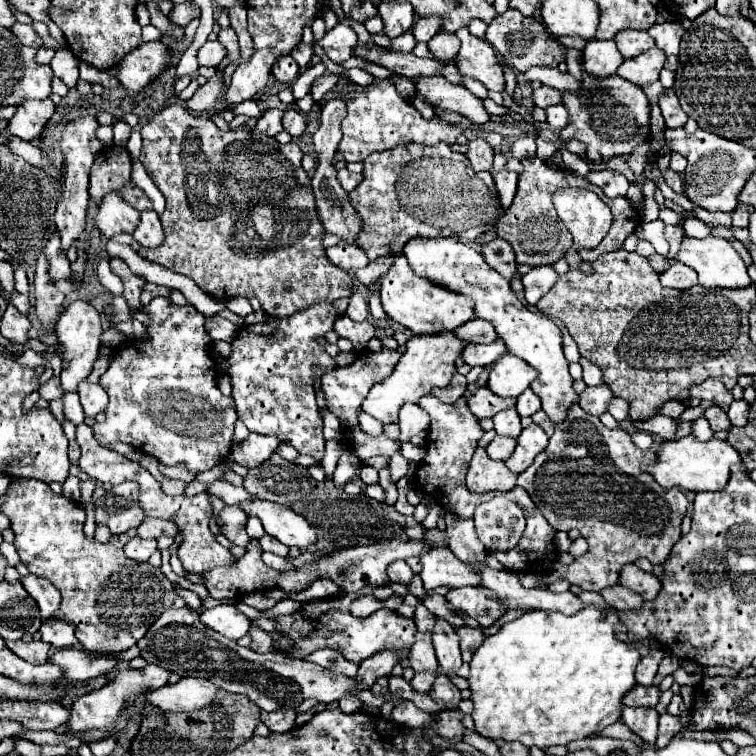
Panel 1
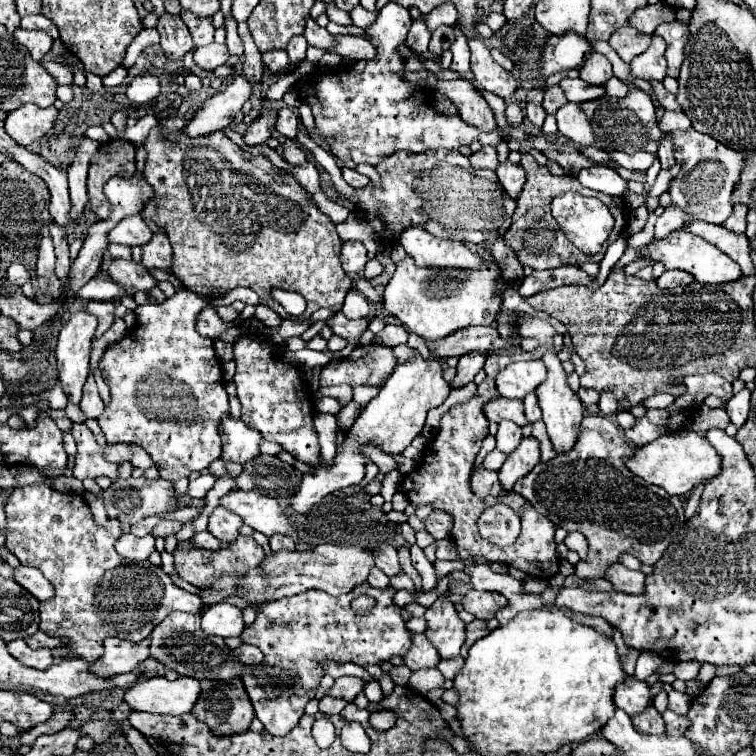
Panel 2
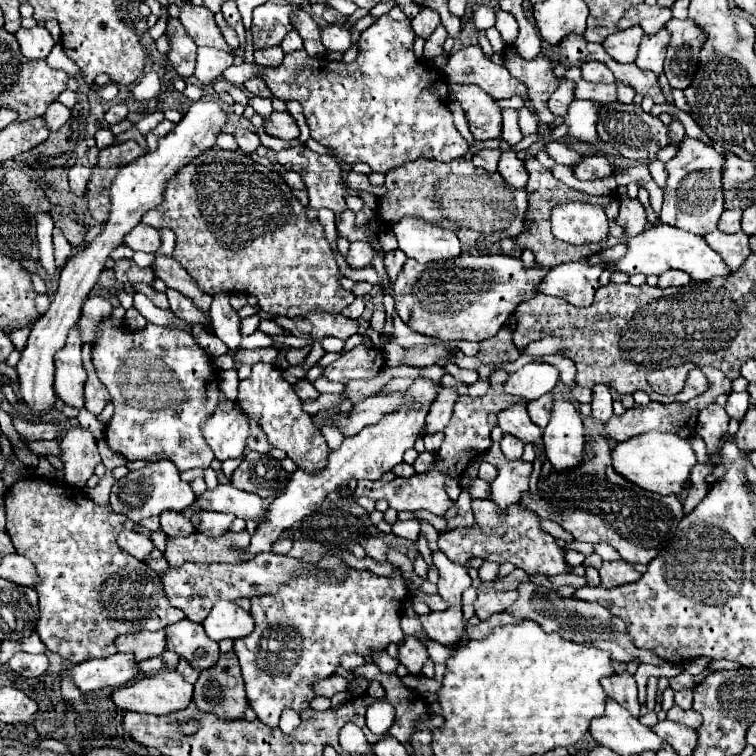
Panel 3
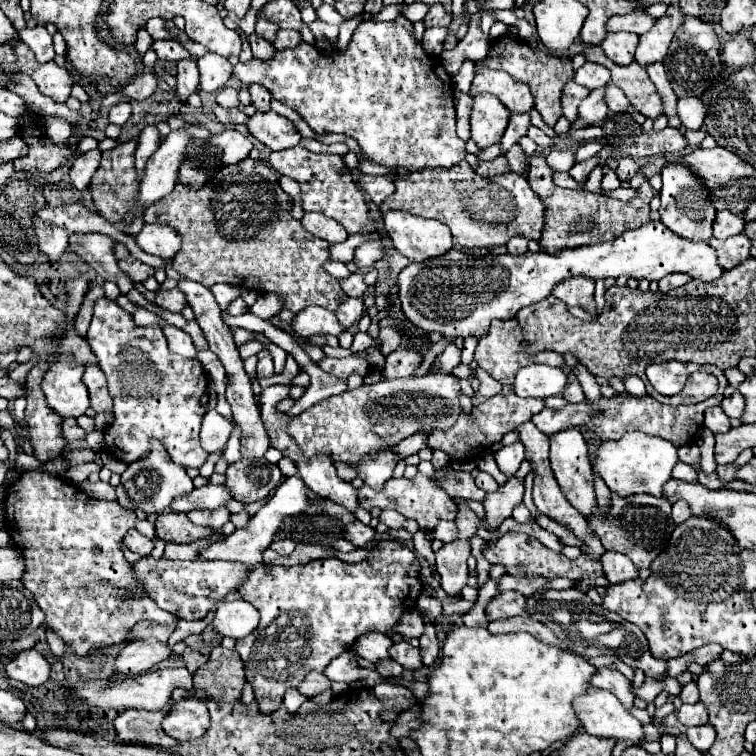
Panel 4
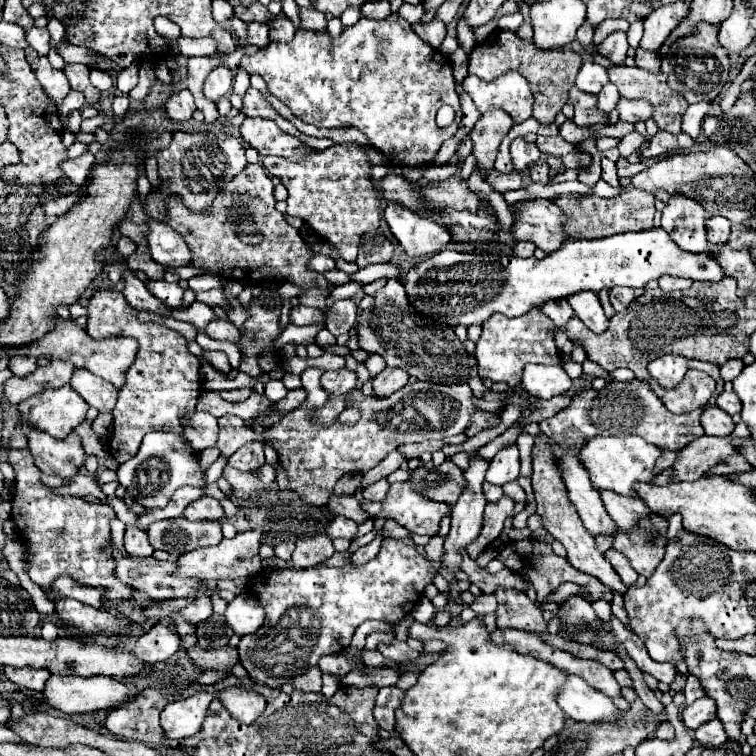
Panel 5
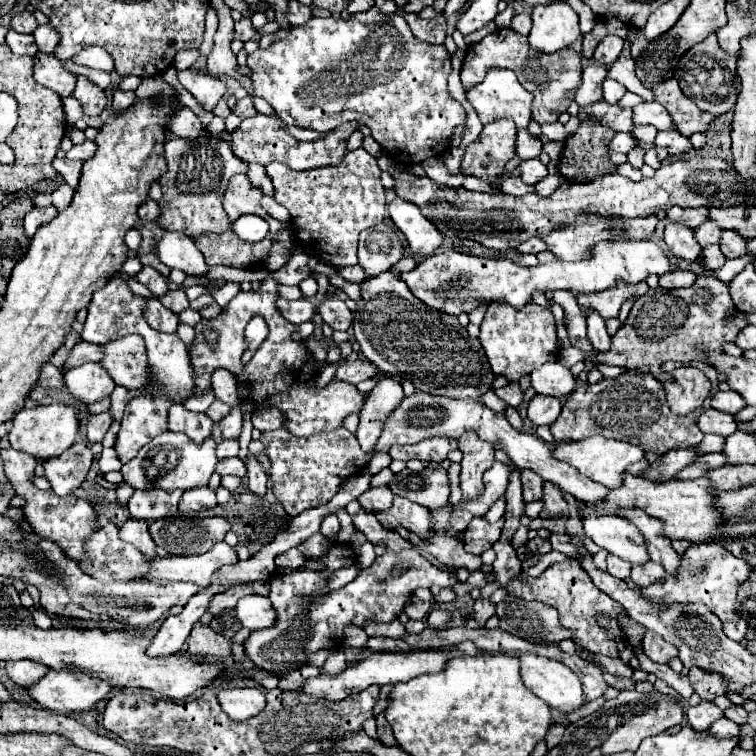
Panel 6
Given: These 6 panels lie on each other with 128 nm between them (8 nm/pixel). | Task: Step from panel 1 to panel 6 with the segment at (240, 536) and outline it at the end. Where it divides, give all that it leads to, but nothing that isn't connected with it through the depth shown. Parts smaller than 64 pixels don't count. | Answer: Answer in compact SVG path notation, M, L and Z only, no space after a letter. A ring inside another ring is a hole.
M202 486L202 488L192 488L192 490L186 490L182 500L180 500L180 514L190 514L190 512L200 512L200 510L208 510L208 508L214 508L218 502L216 502L216 494Z

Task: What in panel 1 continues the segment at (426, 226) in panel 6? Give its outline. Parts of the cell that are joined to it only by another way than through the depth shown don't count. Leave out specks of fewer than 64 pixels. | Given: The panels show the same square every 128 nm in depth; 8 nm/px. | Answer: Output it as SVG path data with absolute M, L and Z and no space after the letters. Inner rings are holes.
M414 238L404 248L404 256L416 276L422 276L434 284L440 284L456 294L468 296L474 300L476 316L492 322L496 326L496 334L506 342L508 352L526 360L532 368L538 370L536 380L532 382L532 392L540 396L542 410L550 416L554 424L566 418L568 408L578 402L578 394L572 388L572 378L568 374L568 360L562 354L560 344L560 328L544 314L532 314L510 288L510 282L504 280L494 268L486 264L480 252L470 248L468 244L458 242L456 238Z

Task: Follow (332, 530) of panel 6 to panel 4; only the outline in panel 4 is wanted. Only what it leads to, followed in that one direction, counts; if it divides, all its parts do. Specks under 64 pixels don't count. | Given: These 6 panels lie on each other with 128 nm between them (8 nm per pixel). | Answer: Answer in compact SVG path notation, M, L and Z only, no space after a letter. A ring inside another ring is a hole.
M352 522L352 524L346 526L346 536L344 538L350 540L356 548L362 548L362 546L374 542L374 534L376 532L370 526L366 526L362 522Z

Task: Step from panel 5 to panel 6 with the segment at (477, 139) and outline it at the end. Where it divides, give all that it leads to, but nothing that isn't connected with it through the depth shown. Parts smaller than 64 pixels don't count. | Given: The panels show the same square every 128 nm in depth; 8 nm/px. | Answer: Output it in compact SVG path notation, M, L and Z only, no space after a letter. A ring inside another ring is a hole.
M494 120L484 126L478 142L472 142L466 148L462 160L462 172L478 176L488 184L498 184L496 176L504 174L508 160L516 156L516 126L512 120Z

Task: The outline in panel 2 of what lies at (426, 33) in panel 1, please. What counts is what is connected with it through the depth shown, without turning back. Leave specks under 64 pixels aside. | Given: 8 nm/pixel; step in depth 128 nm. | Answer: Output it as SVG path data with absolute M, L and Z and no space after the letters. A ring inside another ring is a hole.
M444 4L444 6L436 8L436 10L432 10L432 14L424 16L424 20L426 20L428 30L430 30L430 32L434 32L434 30L436 30L438 26L442 26L442 24L454 26L454 24L456 24L456 20L458 20L458 12L456 12L454 4Z

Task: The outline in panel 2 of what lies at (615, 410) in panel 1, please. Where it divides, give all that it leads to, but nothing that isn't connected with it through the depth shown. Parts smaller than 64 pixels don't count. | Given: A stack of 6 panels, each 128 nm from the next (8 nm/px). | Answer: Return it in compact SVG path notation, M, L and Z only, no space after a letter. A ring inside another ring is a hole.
M602 392L598 403L600 412L604 415L612 415L618 412L620 404L612 392Z

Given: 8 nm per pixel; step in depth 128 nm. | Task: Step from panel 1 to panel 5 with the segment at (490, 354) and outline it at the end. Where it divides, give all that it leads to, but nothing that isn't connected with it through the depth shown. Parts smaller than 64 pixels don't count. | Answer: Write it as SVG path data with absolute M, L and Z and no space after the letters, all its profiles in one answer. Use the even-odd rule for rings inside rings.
M400 450L390 452L390 454L388 454L388 456L386 456L386 458L376 466L376 468L372 468L370 472L364 474L364 482L362 482L360 488L364 488L364 486L368 486L368 484L372 484L372 482L376 482L376 480L380 480L380 478L392 474L394 470L400 468L402 462L406 462L406 458L404 458L404 454L402 454Z

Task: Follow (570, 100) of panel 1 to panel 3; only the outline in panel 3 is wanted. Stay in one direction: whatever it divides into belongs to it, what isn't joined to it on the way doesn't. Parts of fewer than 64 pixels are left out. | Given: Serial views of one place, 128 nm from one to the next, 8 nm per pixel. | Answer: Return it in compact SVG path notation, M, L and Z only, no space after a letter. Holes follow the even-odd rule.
M634 102L604 104L600 108L600 118L598 118L598 136L606 142L612 142L620 150L620 154L630 160L650 162L650 160L654 160L654 156L660 148L668 146L668 128L660 122L658 116L644 112L642 106L638 106Z

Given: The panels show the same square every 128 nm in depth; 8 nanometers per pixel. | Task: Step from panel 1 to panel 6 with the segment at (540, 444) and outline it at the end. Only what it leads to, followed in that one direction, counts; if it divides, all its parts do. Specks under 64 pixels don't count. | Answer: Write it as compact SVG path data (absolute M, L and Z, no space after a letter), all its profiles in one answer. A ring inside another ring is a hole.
M474 518L462 536L466 552L470 554L486 552L500 538L500 530L502 530L502 520L496 524L490 524L484 518Z

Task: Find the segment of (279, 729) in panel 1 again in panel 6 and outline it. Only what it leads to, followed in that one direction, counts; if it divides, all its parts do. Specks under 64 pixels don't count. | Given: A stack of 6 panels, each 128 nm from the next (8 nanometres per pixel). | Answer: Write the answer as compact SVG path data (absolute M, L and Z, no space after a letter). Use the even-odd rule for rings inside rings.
M336 544L334 548L328 550L326 556L322 556L322 560L326 562L324 572L300 570L291 574L274 574L270 578L268 598L276 612L276 622L272 628L254 630L244 642L244 652L254 662L256 668L266 670L276 676L284 676L308 664L308 658L314 652L322 648L332 650L332 648L342 646L344 628L348 624L364 626L366 622L376 622L376 624L392 622L404 610L408 598L412 596L416 588L432 588L432 586L446 588L458 582L454 574L450 574L444 568L434 566L418 550L404 548L404 552L386 550L386 554L378 556L374 564L364 568L350 584L322 594L322 590L328 586L328 580L324 578L328 578L328 574L338 568L352 566L356 562L356 552L350 544ZM400 562L408 562L410 566L404 572L394 574L394 568Z

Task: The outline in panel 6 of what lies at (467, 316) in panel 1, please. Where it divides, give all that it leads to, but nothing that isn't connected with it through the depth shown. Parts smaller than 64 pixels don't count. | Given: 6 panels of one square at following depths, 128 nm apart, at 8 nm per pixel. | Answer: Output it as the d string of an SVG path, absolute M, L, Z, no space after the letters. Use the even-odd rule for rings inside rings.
M604 240L592 246L590 256L578 262L560 262L552 260L538 266L520 266L512 260L490 260L476 258L460 252L440 252L424 258L414 270L402 274L400 278L408 284L410 292L418 296L426 306L446 312L452 316L470 314L478 306L488 306L492 302L506 302L512 308L520 310L532 302L534 292L556 292L570 290L574 296L602 292L614 288L618 280L626 284L638 284L650 274L662 276L674 266L666 256L664 248L652 240ZM752 254L742 256L742 258L734 258L734 260L726 260L726 264L724 264L722 268L714 270L712 274L714 274L718 280L722 280L722 282L730 282L730 280L732 280L748 262L752 262L752 260L754 260Z

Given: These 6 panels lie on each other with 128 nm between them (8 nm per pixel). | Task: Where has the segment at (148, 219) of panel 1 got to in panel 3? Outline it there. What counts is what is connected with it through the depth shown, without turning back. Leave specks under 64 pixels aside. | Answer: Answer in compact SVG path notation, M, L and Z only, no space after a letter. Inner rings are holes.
M154 254L154 264L152 264L152 270L154 270L154 276L164 280L168 288L174 288L178 292L182 292L184 296L192 298L194 304L198 308L204 308L208 310L210 304L212 304L212 296L202 292L192 276L178 264L178 260L174 260L174 256L164 256L164 254Z

